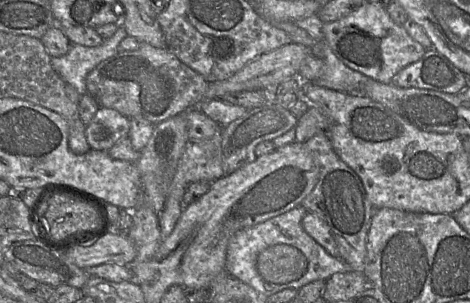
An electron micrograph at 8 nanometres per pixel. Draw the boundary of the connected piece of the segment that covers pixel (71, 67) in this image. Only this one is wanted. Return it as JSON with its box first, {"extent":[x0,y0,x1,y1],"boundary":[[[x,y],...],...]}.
{"extent":[51,25,128,96],"boundary":[[[118,25],[117,31],[112,37],[103,40],[103,43],[96,47],[88,47],[70,42],[68,52],[60,57],[51,57],[51,66],[57,74],[82,96],[87,94],[86,77],[102,61],[114,56],[119,51],[120,42],[128,36],[125,28]]]}

